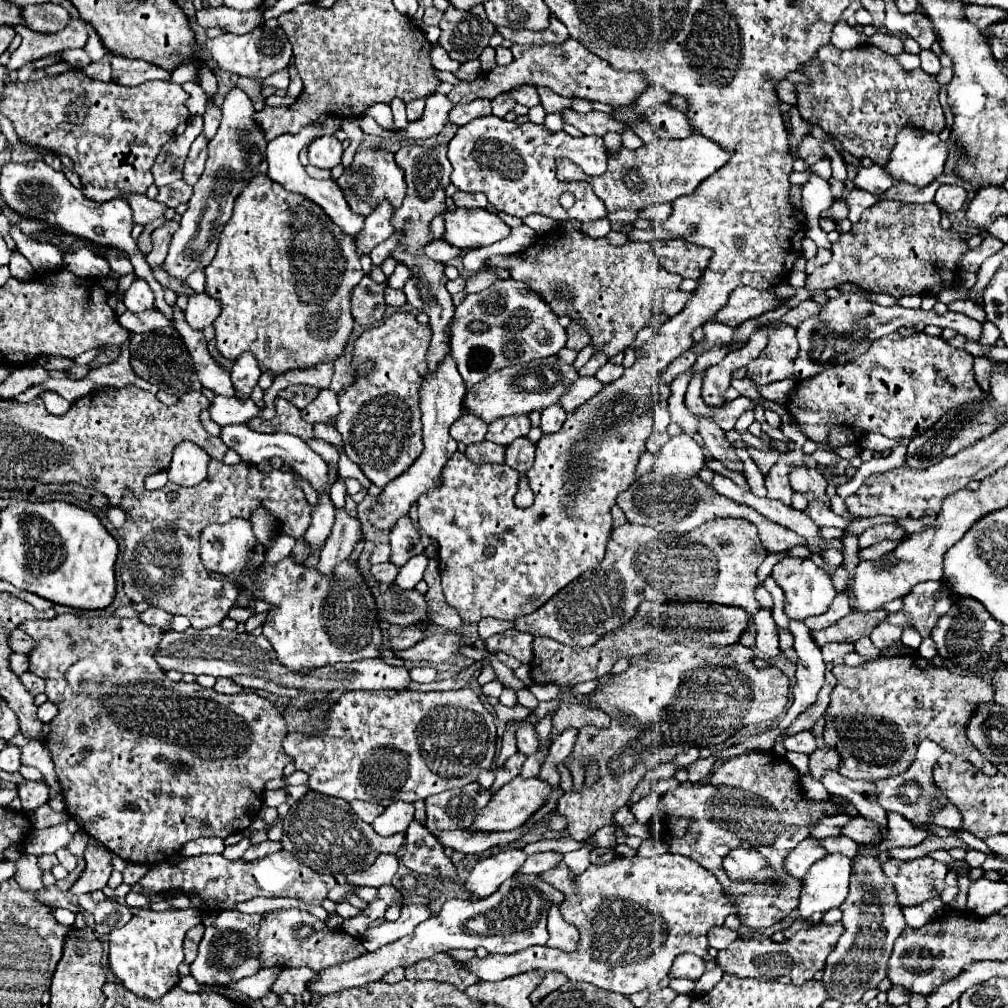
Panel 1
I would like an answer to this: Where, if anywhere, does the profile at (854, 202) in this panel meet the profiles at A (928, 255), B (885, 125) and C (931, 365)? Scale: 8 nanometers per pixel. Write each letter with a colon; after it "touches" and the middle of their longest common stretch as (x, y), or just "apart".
A: touches (865, 210)
B: apart
C: apart

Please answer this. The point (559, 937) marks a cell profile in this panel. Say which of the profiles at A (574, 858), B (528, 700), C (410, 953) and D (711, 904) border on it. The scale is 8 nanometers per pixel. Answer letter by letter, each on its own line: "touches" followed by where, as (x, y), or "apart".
A: apart
B: apart
C: touches (545, 922)
D: touches (570, 923)

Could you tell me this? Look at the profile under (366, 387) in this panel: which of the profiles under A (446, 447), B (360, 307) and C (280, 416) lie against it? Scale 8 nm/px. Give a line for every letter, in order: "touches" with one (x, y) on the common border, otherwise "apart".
A: touches (421, 431)
B: touches (376, 323)
C: apart

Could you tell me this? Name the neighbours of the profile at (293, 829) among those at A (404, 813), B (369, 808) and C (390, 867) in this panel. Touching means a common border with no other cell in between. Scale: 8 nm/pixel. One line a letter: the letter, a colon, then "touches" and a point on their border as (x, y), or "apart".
A: touches (385, 835)
B: touches (358, 816)
C: touches (373, 861)

